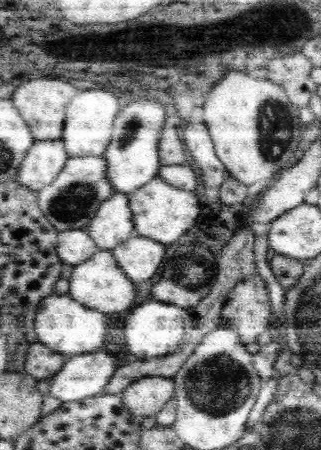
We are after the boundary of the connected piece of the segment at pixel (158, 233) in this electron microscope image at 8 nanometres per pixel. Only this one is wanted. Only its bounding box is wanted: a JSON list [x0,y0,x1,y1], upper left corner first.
[129,177,201,246]

